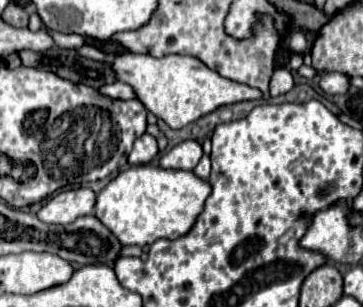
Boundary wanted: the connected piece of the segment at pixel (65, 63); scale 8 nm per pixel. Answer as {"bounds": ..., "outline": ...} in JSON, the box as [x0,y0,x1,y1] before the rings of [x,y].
{"bounds":[18,47,116,87],"outline":[[[54,47],[50,53],[34,53],[34,51],[20,51],[18,57],[22,65],[54,71],[62,79],[72,83],[82,83],[88,87],[102,87],[106,83],[116,81],[116,75],[108,61],[94,61],[78,55],[74,49],[60,49]]]}

